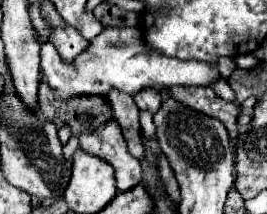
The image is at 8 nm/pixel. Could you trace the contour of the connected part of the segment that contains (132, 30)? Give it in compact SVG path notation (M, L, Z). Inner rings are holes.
M104 27L100 35L96 35L88 47L70 63L62 61L52 43L44 43L40 51L40 69L42 79L54 91L54 99L72 99L72 97L106 97L112 89L118 89L128 95L136 95L142 89L170 89L176 85L184 87L206 87L220 79L220 71L216 65L206 61L180 61L174 57L166 57L150 49L144 41L144 31L140 27Z

